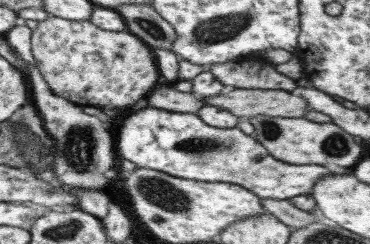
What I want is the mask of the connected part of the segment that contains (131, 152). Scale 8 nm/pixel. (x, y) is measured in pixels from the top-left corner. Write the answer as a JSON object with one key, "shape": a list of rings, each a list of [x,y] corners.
{"shape":[[[146,107],[138,111],[129,112],[117,122],[119,134],[115,132],[115,150],[119,159],[125,159],[137,165],[139,169],[157,170],[173,177],[190,179],[201,182],[229,182],[249,190],[257,197],[273,200],[288,200],[293,197],[311,194],[317,181],[343,174],[344,170],[334,169],[314,164],[297,166],[273,158],[268,150],[258,142],[253,135],[247,135],[238,127],[215,128],[201,120],[201,117],[191,113],[177,113],[161,110],[155,107]]]}

